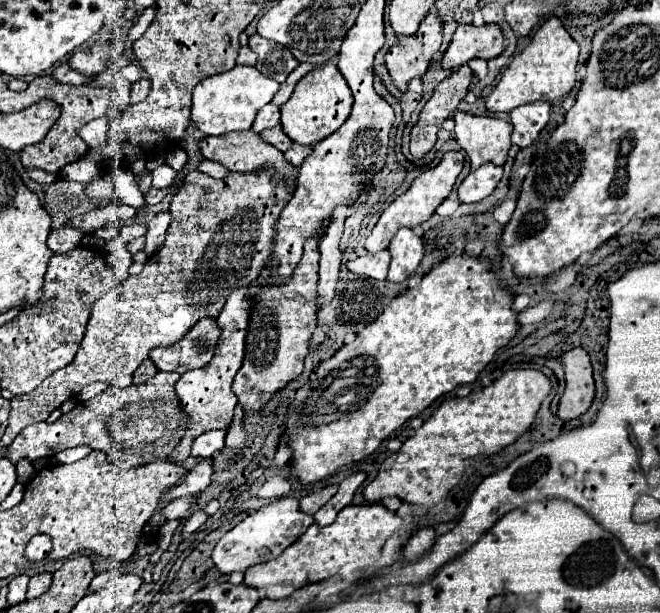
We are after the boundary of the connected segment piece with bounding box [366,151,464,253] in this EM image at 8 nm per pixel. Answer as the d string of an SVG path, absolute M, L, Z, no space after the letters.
M450 151L450 153L444 155L444 159L442 159L436 167L432 167L432 169L424 171L420 177L416 177L414 183L410 185L410 189L408 189L404 195L400 195L396 201L392 201L392 203L384 209L384 213L380 215L376 227L372 229L370 237L366 239L366 251L368 251L368 253L376 253L376 251L382 251L382 249L388 249L392 237L396 235L396 231L398 231L400 227L410 227L410 229L414 229L416 225L422 225L424 221L428 221L428 219L432 217L432 213L436 211L436 207L438 207L438 205L450 195L450 191L454 189L454 183L456 183L456 179L458 179L462 167L464 167L464 157L462 157L462 153Z

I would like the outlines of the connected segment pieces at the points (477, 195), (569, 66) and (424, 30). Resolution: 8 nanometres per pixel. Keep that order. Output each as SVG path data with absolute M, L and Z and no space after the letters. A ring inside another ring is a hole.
M484 163L480 169L472 171L458 187L458 199L460 203L476 203L484 197L492 195L496 185L502 179L502 167L496 167L494 163Z
M550 17L536 31L532 41L522 53L518 53L512 63L502 73L498 85L486 99L490 113L508 113L518 105L532 101L554 101L568 95L576 83L576 63L578 63L578 43L568 35L558 17Z
M428 13L420 23L416 35L398 41L386 53L386 69L398 91L406 91L414 77L422 77L428 69L432 55L442 43L442 23L436 13Z

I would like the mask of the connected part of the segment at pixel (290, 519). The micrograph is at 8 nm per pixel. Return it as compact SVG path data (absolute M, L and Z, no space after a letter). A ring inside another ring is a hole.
M294 497L276 499L258 511L250 513L244 521L240 521L232 531L228 531L212 551L214 565L220 573L234 573L240 569L248 569L256 563L264 563L268 559L276 559L286 547L290 547L310 525L314 517L300 511L300 501Z

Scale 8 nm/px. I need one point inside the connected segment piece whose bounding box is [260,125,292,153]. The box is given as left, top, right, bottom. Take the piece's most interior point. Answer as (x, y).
(275, 136)

